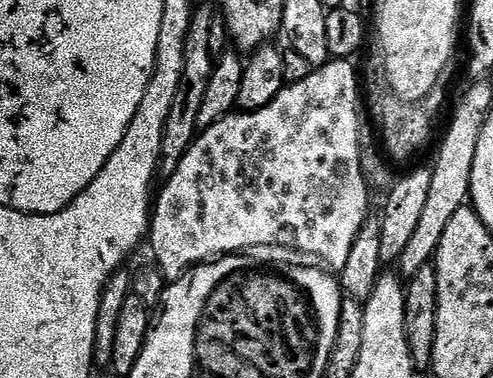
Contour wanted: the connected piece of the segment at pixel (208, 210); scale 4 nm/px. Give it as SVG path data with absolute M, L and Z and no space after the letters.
M333 58L322 67L312 69L305 80L285 85L266 105L257 111L240 111L222 117L214 125L203 128L197 134L188 152L182 157L177 171L166 179L165 187L159 188L154 199L152 217L150 220L150 243L152 239L152 255L160 266L160 271L165 275L165 280L175 281L181 279L193 267L199 267L211 263L213 259L222 259L225 255L239 255L249 253L255 247L276 247L281 243L284 247L293 247L304 255L309 255L309 260L319 261L325 268L340 273L350 256L351 247L354 245L358 233L369 221L368 197L370 190L364 180L364 168L362 166L362 122L360 123L360 111L356 106L361 106L362 91L360 95L360 83L356 80L355 62L348 59Z

